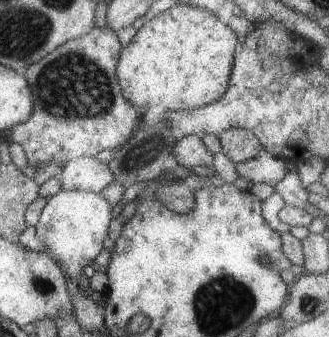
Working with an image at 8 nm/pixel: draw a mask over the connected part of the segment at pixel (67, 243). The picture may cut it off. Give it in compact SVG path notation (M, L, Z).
M59 190L57 193L47 198L46 204L42 207L40 216L34 226L38 242L45 248L48 257L52 257L56 264L65 271L66 278L79 281L84 266L92 264L98 252L102 250L102 242L108 232L110 224L110 204L98 193L87 193L78 190Z

